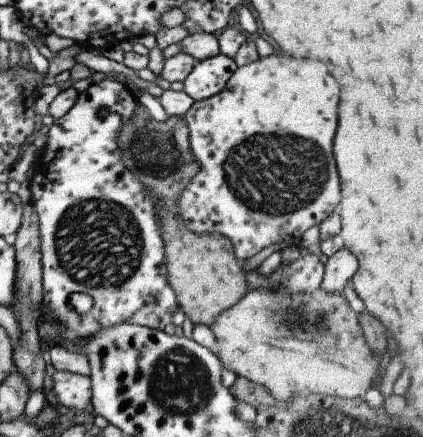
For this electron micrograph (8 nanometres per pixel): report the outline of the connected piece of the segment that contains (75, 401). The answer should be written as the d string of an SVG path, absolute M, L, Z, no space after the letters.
M54 371L47 386L54 392L54 398L71 410L75 417L91 412L89 376Z

